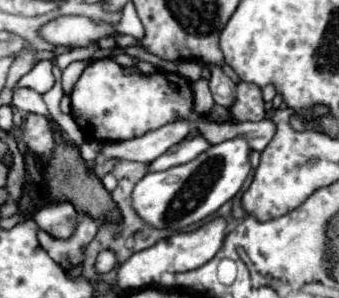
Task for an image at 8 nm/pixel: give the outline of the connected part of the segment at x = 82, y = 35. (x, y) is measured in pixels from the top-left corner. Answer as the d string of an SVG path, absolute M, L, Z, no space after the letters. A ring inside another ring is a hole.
M58 17L42 27L42 37L62 47L88 47L92 41L114 35L114 25L92 23L86 17Z

